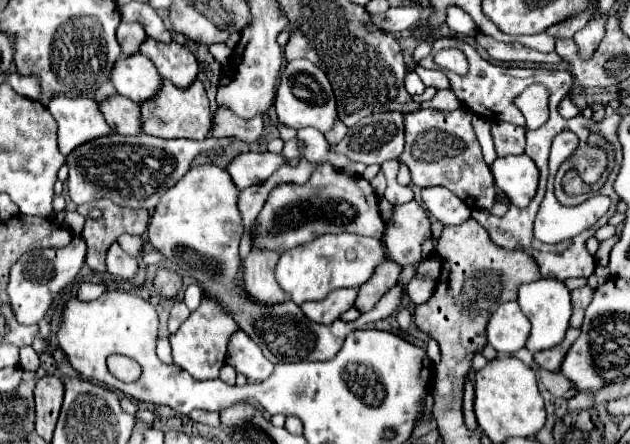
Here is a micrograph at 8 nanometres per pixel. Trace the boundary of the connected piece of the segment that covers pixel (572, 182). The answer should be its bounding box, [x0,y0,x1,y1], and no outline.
[563,169,606,195]

